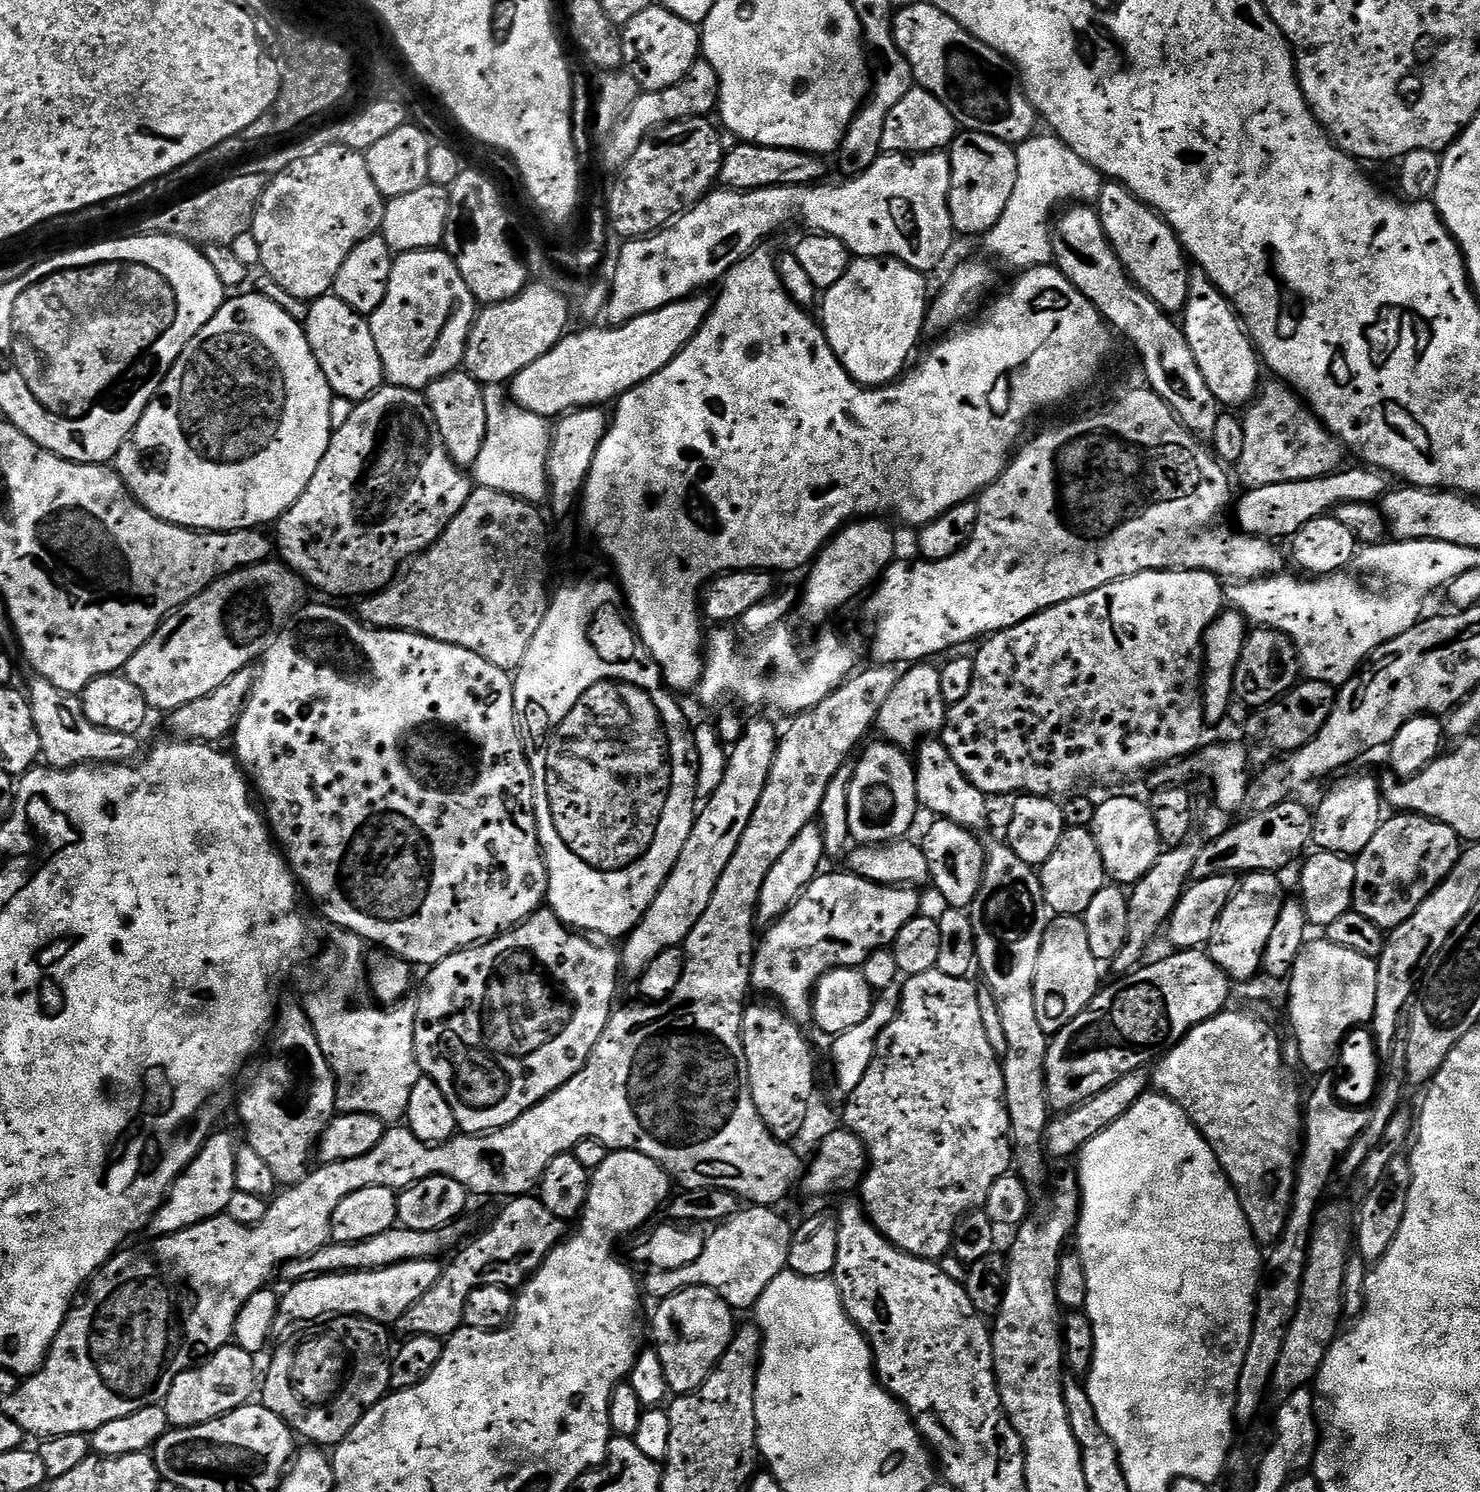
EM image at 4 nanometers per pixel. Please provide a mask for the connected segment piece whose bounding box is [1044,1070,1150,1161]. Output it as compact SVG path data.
M1147 1071L1131 1072L1118 1078L1118 1082L1106 1086L1106 1090L1094 1094L1094 1098L1082 1102L1077 1108L1053 1115L1048 1121L1048 1129L1044 1135L1047 1155L1053 1161L1064 1160L1067 1156L1075 1157L1086 1146L1086 1142L1090 1142L1090 1138L1098 1138L1102 1130L1114 1126L1114 1122L1118 1122L1118 1118L1122 1118L1122 1114L1126 1114L1130 1106L1134 1106L1134 1102L1141 1100L1149 1088L1150 1076Z

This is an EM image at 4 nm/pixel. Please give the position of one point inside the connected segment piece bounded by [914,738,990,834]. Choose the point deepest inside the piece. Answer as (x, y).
(942, 789)

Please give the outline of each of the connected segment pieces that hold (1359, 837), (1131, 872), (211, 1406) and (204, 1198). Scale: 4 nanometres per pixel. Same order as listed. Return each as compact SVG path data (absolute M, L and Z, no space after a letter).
M1352 776L1349 780L1344 780L1341 784L1334 785L1333 788L1321 798L1320 805L1314 808L1311 843L1313 845L1316 844L1315 847L1322 852L1333 852L1339 856L1349 858L1359 856L1362 850L1366 850L1366 846L1370 843L1370 838L1374 838L1374 834L1378 834L1382 823L1382 815L1380 816L1382 792L1377 785L1376 788L1364 776Z
M1112 796L1109 800L1100 800L1096 806L1094 822L1091 826L1098 850L1102 850L1102 862L1109 877L1117 885L1131 886L1158 862L1162 845L1158 828L1154 826L1151 807L1132 796Z
M229 1346L218 1349L203 1362L178 1374L162 1405L168 1415L169 1425L172 1428L193 1428L249 1403L258 1388L256 1364L252 1360L255 1360L253 1353Z
M213 1131L208 1137L208 1143L193 1158L190 1166L186 1166L184 1173L173 1182L171 1190L164 1198L164 1203L150 1218L153 1237L169 1236L227 1213L230 1198L234 1198L236 1193L234 1170L238 1144L237 1141L232 1141L230 1133L220 1131Z

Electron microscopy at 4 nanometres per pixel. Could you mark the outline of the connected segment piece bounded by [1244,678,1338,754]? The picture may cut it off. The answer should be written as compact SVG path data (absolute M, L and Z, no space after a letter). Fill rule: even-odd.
M1301 679L1285 696L1249 715L1252 717L1245 722L1244 728L1258 743L1273 748L1276 754L1296 752L1302 746L1306 746L1306 742L1310 742L1314 734L1322 730L1322 726L1326 726L1326 718L1330 718L1330 710L1334 710L1337 691L1335 684Z

